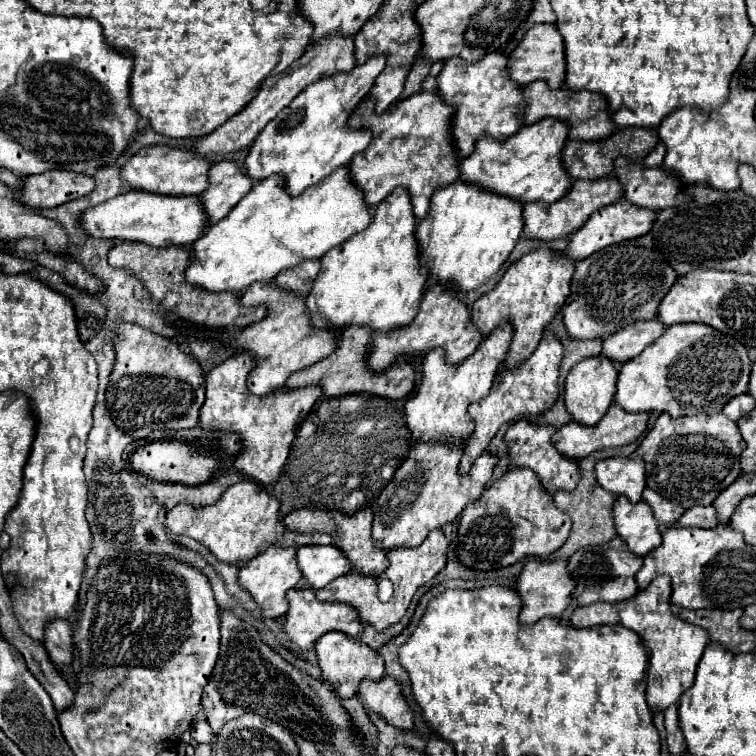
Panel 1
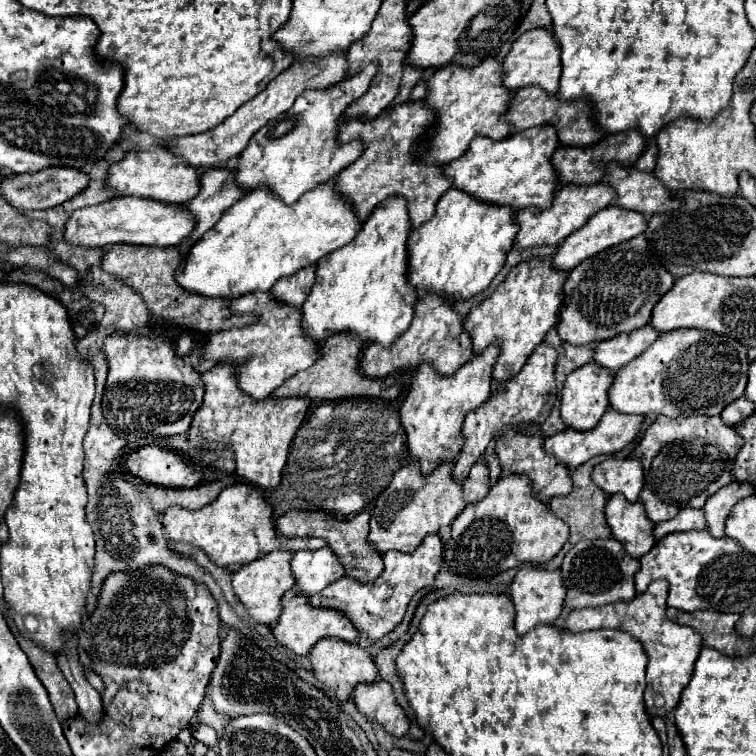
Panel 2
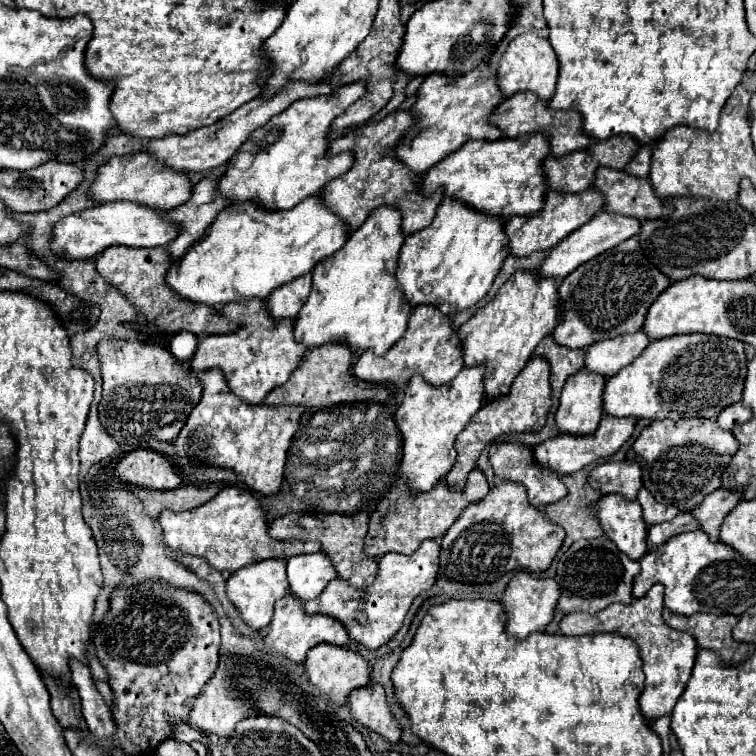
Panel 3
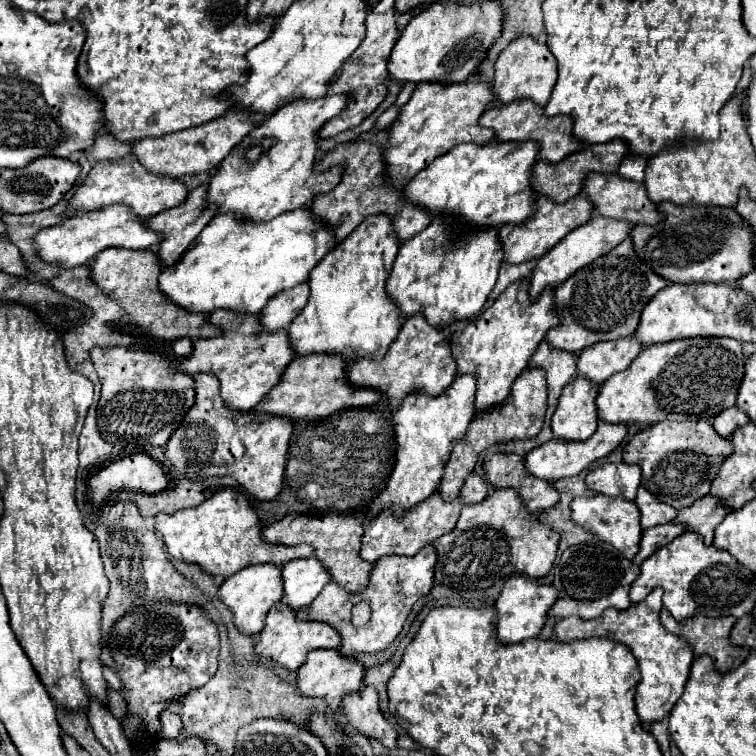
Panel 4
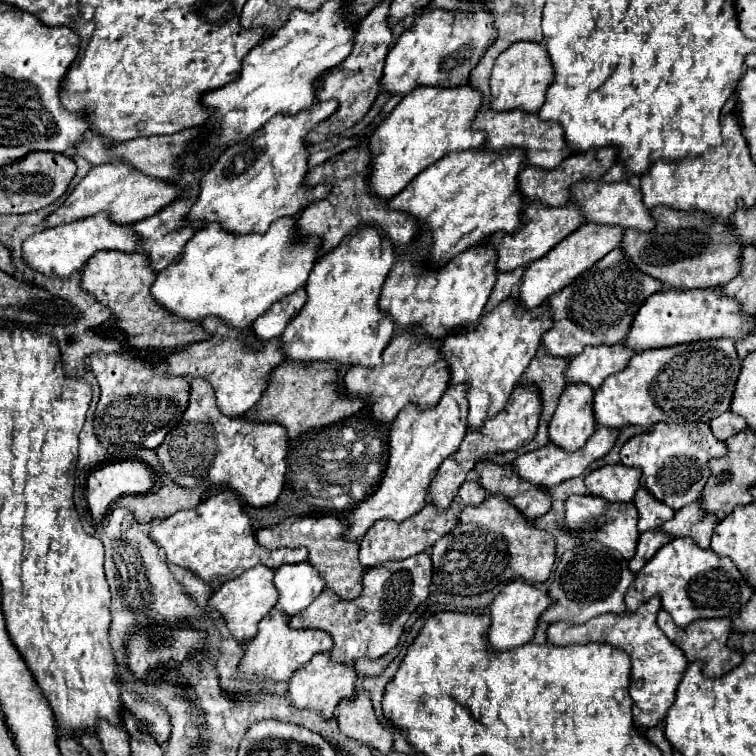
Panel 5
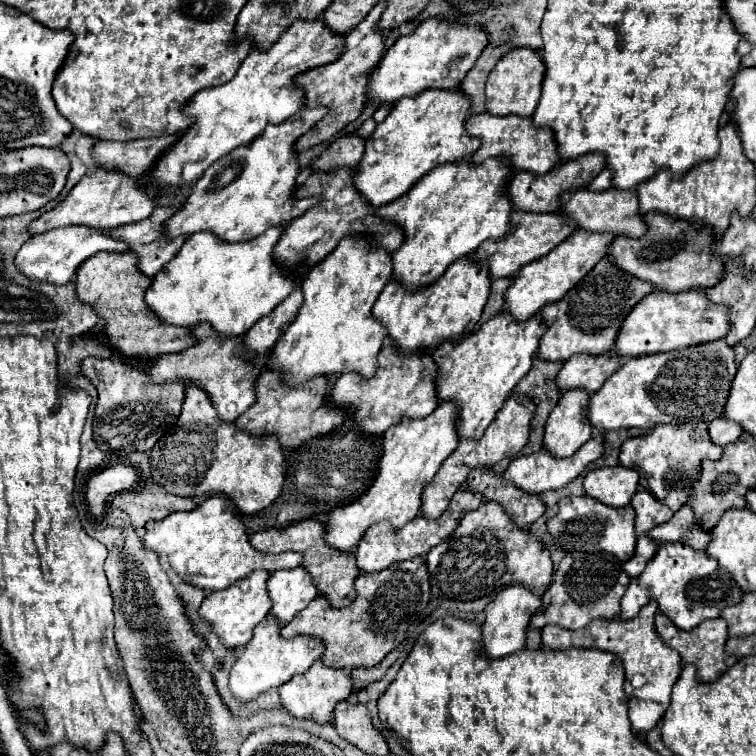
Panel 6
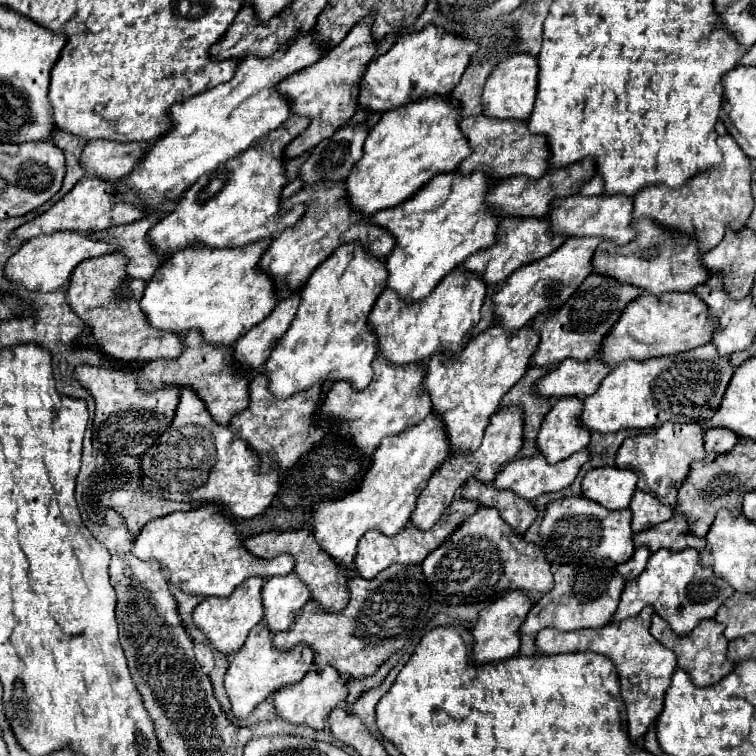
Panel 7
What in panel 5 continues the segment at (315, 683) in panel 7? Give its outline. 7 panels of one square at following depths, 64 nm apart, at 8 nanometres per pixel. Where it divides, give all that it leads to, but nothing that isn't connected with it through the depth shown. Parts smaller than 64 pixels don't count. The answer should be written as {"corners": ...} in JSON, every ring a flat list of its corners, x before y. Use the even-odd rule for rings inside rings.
{"corners":[[328,654,314,656,306,668,300,668,296,676,288,682,288,692,286,698,290,704,298,710,316,710,320,712,326,720,334,716,334,708,342,698,352,698,354,696,354,682,356,682,356,670,354,666,342,666,342,664,332,664,328,660]]}

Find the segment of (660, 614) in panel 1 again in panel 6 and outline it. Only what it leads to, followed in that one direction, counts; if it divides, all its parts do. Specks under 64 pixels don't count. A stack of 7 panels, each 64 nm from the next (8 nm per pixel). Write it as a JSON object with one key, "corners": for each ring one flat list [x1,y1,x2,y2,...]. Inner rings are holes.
{"corners":[[650,602,642,608,642,612,638,614,638,618,634,620,594,620,594,624,590,624,588,628,580,628,576,632,568,632,564,628,556,628,556,626,544,626,542,628,542,646,548,650,570,650,570,648,598,648,598,650,606,650,612,652,614,656,620,658,624,672,626,672,626,682,624,682,624,692,628,696,628,716,630,716,630,724,632,724,632,732,634,734,646,734,648,730,652,730,658,720,662,718,662,714,668,708,668,698,674,686,674,680,680,676,680,654,672,652,672,648,668,648,654,630,654,614,656,614,656,604],[632,674,642,674,646,678,646,684,642,688,632,688,630,684,630,676]]}

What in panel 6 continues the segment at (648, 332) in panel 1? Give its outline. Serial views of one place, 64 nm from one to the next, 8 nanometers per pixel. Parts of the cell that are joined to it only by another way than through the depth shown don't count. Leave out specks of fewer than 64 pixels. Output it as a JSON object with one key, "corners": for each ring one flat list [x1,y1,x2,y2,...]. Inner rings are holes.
{"corners":[[606,352,604,356,572,356,562,364,554,384,558,390,586,390,594,394,620,364,622,360,614,352]]}

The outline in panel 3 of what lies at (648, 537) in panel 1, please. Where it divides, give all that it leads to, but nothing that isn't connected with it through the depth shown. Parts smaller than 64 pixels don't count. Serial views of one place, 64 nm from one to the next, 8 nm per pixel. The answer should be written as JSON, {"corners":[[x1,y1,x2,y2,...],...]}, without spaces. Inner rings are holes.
{"corners":[[606,494,590,506,596,514,602,532,612,540,620,552,632,560,640,560,646,554,646,524,642,520,640,504,624,500,620,494]]}

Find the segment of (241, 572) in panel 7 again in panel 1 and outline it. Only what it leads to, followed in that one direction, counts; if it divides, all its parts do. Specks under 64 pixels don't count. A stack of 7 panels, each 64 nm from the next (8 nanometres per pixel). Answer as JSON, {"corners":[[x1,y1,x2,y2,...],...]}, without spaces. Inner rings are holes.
{"corners":[[242,480,234,486,230,486,216,504,208,506,208,508,192,508,190,504,178,504,172,510,168,510,166,514,166,528,172,534,184,534,190,536,194,540,198,540,200,544,204,544,220,562,228,562,228,564,246,564,252,558,256,558,258,554,262,554,264,550,268,550,270,546,280,546,280,548,302,548,302,546,320,546,320,544,332,544,332,538,328,534,320,534,320,532,312,532,312,534,300,534,300,532,288,532,282,526,280,514,278,514,280,504,268,496,262,486,258,486,256,482,250,480]]}

